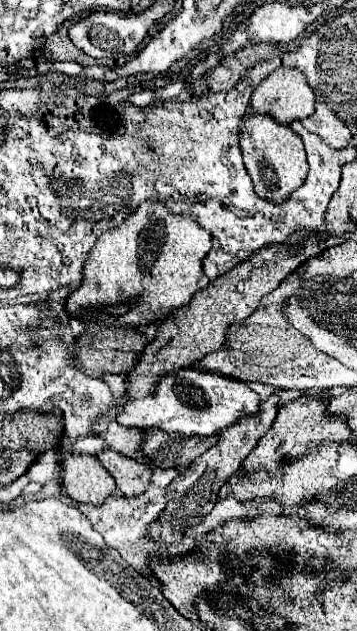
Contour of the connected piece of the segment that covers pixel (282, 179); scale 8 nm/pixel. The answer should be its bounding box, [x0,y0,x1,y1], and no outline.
[240,113,308,203]

